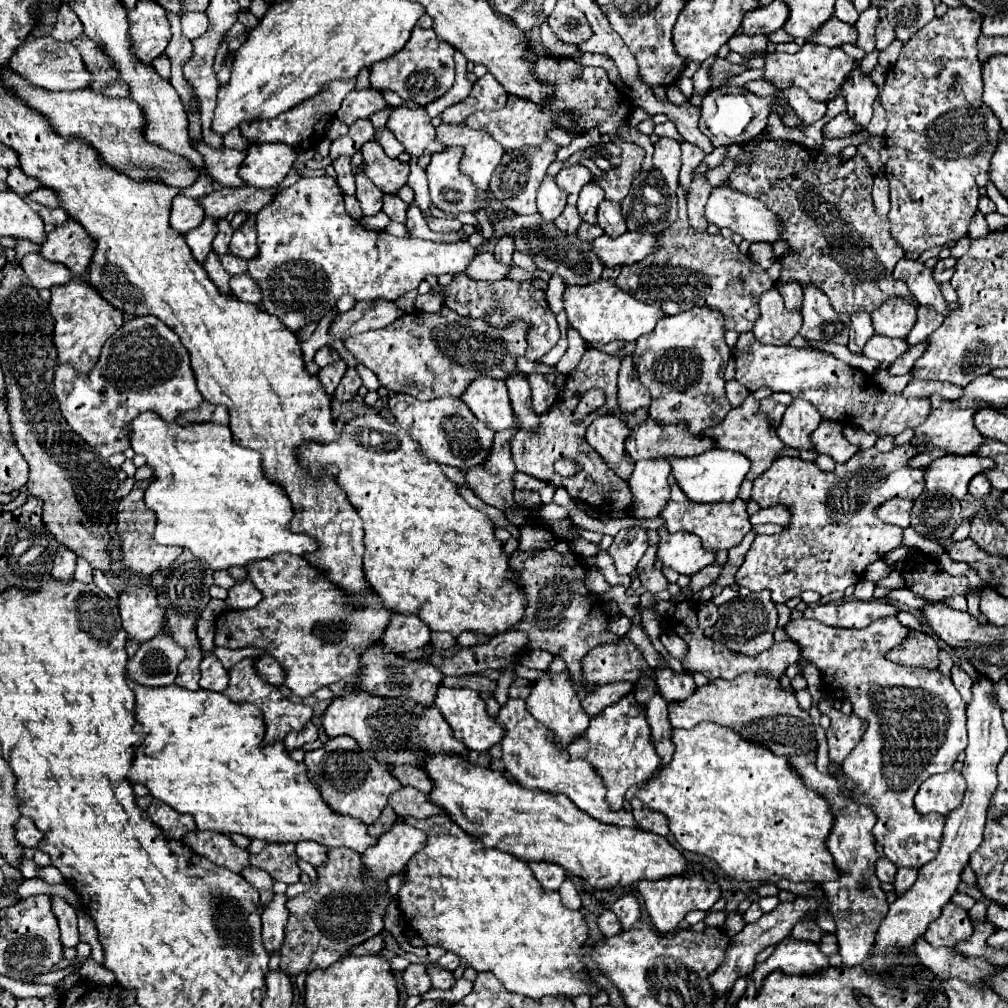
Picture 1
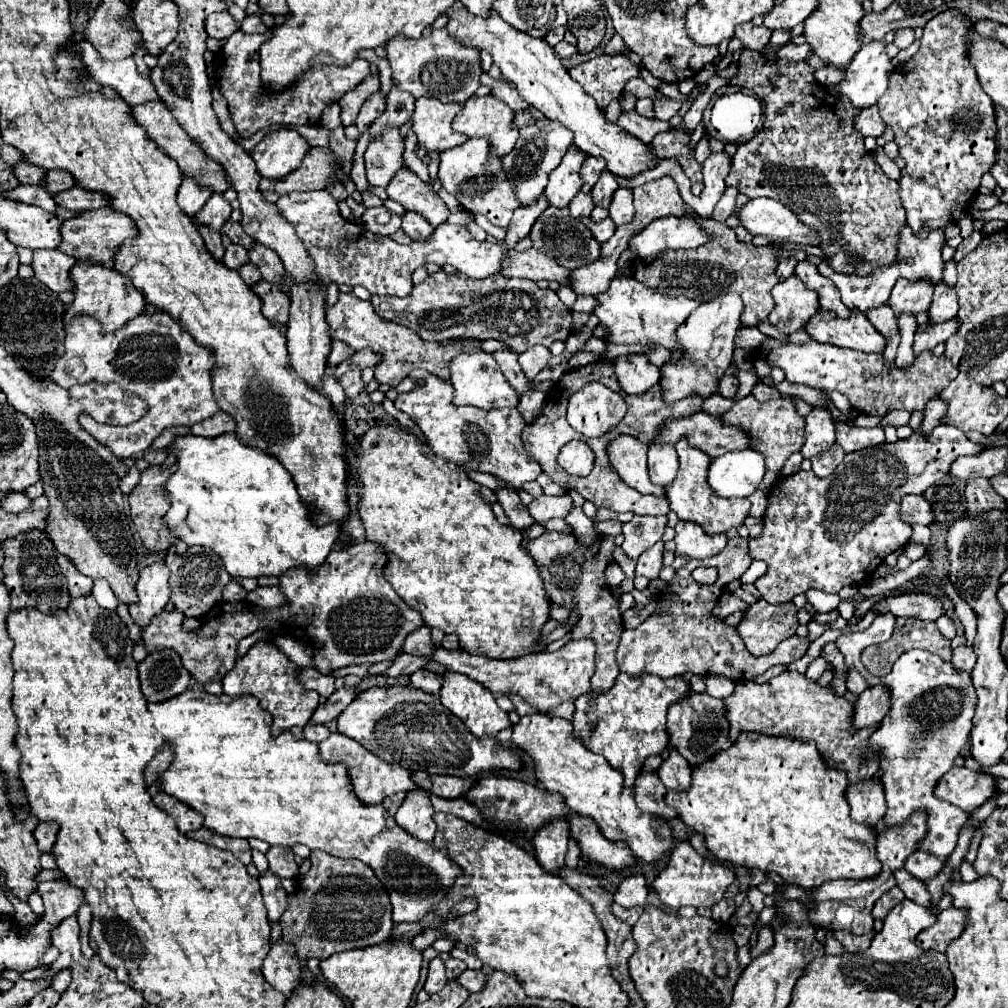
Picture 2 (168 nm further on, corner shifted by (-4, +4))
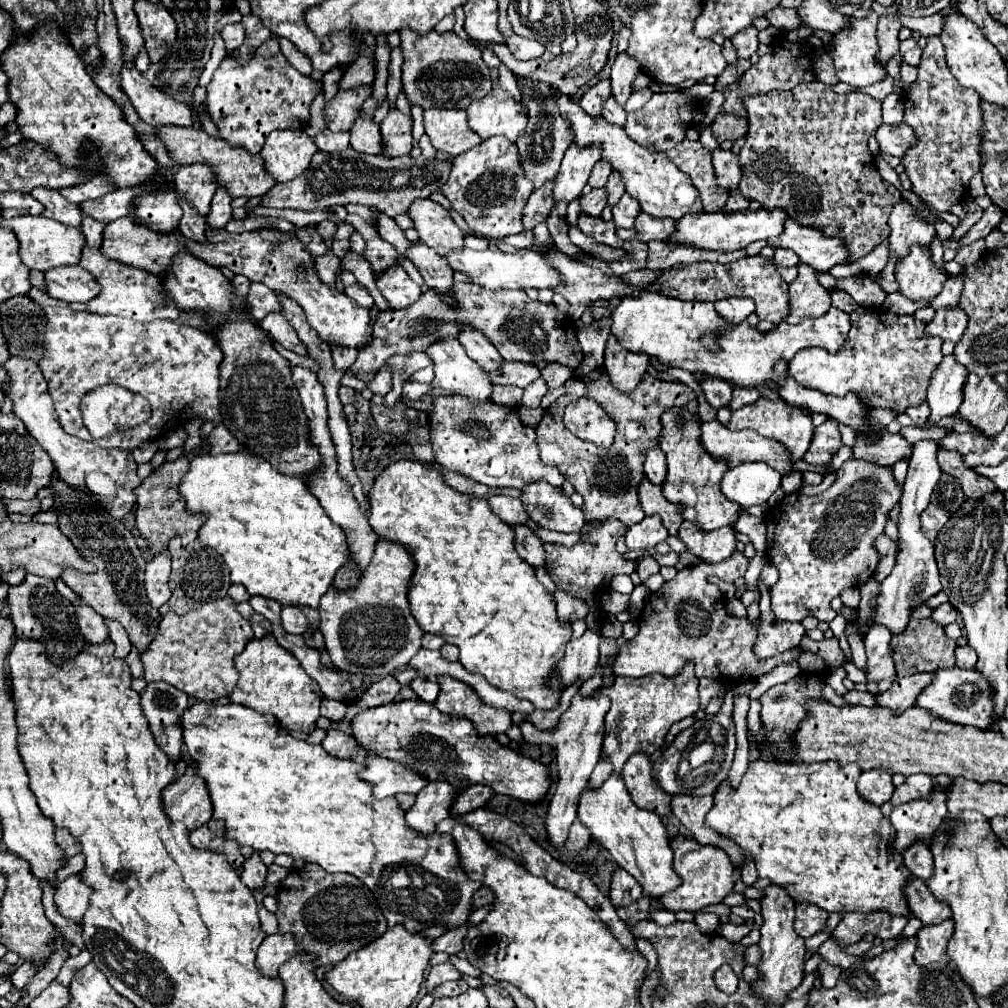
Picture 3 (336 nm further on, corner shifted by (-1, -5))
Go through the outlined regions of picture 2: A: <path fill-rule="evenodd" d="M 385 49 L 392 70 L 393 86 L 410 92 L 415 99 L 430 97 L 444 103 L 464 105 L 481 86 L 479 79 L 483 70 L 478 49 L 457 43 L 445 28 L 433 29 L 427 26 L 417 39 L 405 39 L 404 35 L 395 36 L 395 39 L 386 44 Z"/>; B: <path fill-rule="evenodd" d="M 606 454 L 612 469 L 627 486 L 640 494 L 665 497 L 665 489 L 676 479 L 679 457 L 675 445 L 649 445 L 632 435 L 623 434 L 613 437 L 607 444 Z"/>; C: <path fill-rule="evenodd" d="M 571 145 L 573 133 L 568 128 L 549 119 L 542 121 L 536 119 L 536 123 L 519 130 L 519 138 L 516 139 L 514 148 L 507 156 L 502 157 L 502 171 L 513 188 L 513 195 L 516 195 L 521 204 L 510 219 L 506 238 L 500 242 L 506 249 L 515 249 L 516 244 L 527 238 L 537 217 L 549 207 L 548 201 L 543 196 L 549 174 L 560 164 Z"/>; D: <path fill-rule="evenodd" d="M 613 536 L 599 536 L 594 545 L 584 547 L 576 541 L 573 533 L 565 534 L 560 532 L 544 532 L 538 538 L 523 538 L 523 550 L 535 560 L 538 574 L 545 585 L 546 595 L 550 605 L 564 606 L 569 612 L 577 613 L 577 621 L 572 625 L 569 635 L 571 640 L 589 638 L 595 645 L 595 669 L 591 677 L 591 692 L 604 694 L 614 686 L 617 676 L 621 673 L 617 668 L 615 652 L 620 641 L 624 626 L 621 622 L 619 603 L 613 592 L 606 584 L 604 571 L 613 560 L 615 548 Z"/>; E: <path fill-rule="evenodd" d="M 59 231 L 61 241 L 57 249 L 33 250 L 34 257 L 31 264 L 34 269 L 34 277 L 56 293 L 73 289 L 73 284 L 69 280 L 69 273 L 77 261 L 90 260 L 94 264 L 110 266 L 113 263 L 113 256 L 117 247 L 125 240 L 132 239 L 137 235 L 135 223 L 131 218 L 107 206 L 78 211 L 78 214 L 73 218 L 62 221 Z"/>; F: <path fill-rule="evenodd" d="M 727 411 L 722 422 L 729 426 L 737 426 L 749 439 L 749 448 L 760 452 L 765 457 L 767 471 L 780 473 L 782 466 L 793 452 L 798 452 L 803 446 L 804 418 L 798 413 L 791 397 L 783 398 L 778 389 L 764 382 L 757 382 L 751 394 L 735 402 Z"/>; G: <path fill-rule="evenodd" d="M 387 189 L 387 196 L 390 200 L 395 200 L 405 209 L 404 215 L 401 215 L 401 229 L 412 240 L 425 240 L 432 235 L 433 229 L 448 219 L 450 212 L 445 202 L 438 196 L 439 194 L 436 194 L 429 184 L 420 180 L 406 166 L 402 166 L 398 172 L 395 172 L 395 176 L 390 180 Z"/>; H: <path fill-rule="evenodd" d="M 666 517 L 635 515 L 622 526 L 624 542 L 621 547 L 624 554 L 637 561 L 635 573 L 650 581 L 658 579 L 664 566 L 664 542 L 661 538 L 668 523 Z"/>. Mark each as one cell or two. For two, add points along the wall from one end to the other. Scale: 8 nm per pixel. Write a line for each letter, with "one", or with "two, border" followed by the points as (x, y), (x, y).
A: one
B: two, border (649, 445), (646, 452), (648, 478), (654, 484), (664, 489)
C: two, border (542, 195), (529, 206), (520, 205)
D: one
E: two, border (56, 249), (67, 253), (76, 261)
F: two, border (751, 392), (760, 401), (780, 396)
G: two, border (405, 210), (412, 209), (418, 211), (433, 228)
H: two, border (660, 539), (648, 547), (637, 558), (637, 561)

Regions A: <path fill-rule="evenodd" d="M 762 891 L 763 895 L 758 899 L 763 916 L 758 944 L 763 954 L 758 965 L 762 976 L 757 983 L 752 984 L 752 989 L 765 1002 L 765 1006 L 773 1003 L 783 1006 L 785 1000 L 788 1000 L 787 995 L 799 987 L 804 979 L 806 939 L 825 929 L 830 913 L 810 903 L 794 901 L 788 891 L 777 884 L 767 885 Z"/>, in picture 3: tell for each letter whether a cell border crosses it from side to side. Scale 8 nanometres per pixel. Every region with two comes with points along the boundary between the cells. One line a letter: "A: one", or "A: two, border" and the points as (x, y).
A: two, border (796, 902), (793, 927), (805, 940)

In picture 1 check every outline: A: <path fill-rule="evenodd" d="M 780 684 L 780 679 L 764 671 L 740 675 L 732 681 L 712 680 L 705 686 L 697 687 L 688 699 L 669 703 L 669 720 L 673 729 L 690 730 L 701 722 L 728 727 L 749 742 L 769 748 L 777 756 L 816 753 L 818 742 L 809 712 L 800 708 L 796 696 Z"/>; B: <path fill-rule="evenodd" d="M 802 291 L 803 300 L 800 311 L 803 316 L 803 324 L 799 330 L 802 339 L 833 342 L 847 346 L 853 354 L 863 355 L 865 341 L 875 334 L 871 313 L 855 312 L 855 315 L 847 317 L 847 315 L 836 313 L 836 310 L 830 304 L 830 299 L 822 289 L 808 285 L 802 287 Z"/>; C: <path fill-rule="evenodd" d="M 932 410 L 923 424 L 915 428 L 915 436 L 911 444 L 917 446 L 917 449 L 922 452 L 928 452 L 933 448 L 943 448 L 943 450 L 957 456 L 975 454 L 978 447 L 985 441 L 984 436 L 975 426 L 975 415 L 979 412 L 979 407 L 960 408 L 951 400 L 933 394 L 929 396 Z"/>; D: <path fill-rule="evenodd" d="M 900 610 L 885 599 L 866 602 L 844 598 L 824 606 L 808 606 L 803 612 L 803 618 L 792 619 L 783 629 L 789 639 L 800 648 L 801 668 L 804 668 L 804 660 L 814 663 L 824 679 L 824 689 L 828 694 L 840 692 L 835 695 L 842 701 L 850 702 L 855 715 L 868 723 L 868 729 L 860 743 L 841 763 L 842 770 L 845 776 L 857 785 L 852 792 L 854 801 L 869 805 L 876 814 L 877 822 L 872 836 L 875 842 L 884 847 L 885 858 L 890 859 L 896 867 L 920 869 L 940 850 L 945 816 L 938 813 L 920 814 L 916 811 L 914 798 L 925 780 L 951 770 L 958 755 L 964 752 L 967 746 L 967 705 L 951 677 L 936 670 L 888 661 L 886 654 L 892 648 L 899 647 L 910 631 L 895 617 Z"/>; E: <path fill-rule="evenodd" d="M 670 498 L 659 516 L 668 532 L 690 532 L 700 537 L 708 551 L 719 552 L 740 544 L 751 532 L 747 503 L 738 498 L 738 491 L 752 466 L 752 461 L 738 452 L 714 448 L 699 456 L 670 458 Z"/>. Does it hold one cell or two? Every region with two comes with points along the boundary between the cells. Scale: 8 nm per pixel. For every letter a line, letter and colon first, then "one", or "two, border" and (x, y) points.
A: one
B: two, border (849, 317), (848, 331), (846, 345)
C: one
D: two, border (803, 617), (813, 618), (835, 627), (857, 628), (865, 627), (879, 617), (894, 617)
E: two, border (673, 474), (681, 490), (694, 501), (728, 502), (738, 498)

